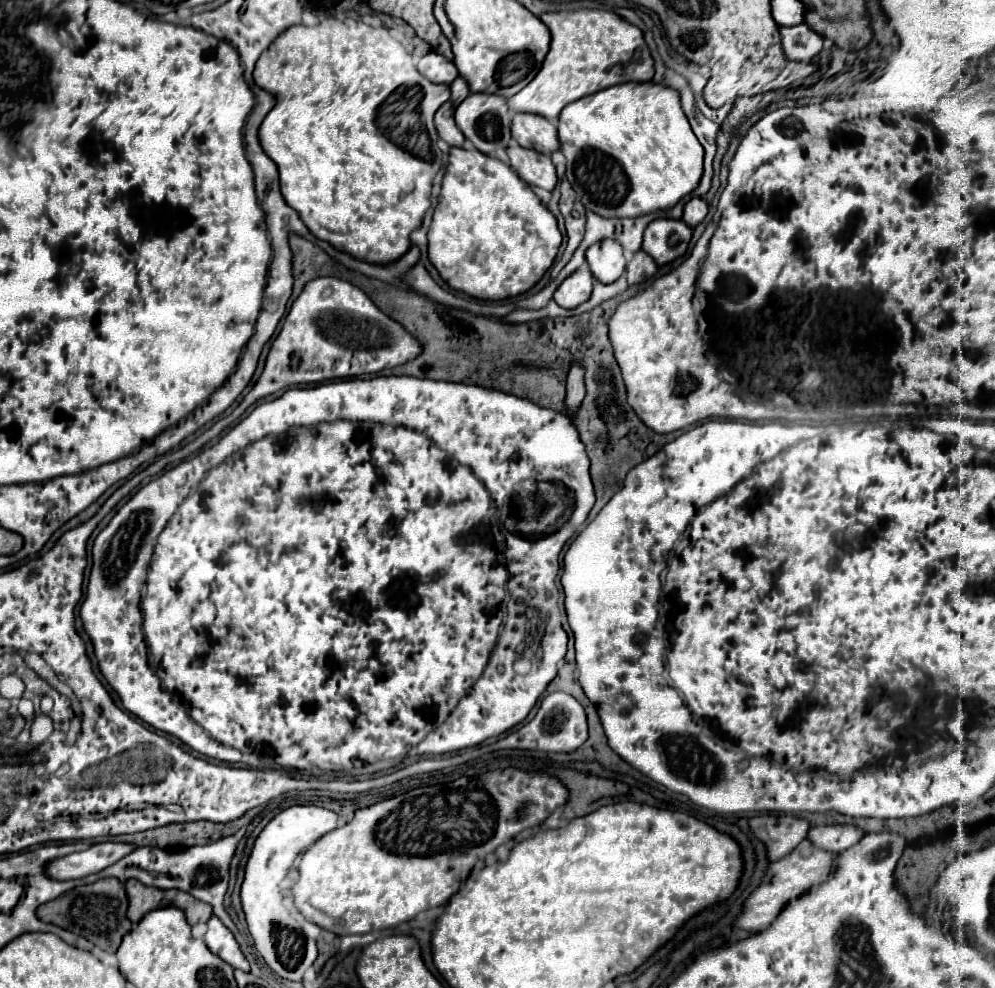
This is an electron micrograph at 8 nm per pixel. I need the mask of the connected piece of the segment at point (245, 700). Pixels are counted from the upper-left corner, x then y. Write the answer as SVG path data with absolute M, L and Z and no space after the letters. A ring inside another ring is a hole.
M378 375L378 376L375 376L375 377L372 377L372 378L366 378L366 379L362 379L362 378L361 378L361 376L358 376L358 377L351 377L351 378L343 378L343 379L333 379L333 380L328 380L328 381L324 381L324 383L323 383L323 382L321 382L321 383L313 383L313 384L318 384L318 385L316 385L316 386L313 386L313 388L291 388L291 390L287 390L287 392L285 392L285 393L284 393L284 394L283 394L283 395L282 395L282 396L279 396L279 398L275 398L275 400L269 400L269 402L293 402L293 426L299 426L299 428L291 428L291 430L289 430L289 404L259 404L259 406L257 406L257 408L255 408L255 410L253 410L253 412L251 412L251 414L249 414L249 416L247 416L247 418L245 418L245 420L241 420L241 422L239 422L239 424L237 424L237 426L235 426L235 428L233 428L233 430L229 430L229 432L227 432L227 434L225 434L225 436L223 436L223 438L221 438L221 440L219 440L219 442L217 442L217 444L215 444L215 446L211 446L211 448L207 448L207 450L203 450L203 452L199 452L199 454L197 454L197 456L193 456L193 458L191 458L191 460L185 460L185 462L181 462L181 464L179 464L179 466L175 466L175 468L173 468L173 470L167 470L167 472L165 472L165 474L161 474L161 476L159 476L159 478L155 478L155 480L151 480L151 482L149 482L149 484L145 484L145 486L143 486L143 488L141 488L141 490L139 490L139 492L137 492L137 494L133 494L133 496L131 496L131 498L129 498L129 500L126 500L126 499L127 499L127 498L123 498L123 499L122 499L122 500L121 500L121 501L120 501L120 502L119 502L119 504L117 504L117 505L116 505L116 506L115 506L115 507L114 507L114 510L113 510L113 511L111 511L111 512L110 512L110 513L109 513L109 514L108 514L108 515L107 515L107 516L105 516L105 517L104 517L104 519L103 519L103 520L102 520L102 521L101 521L101 522L100 522L100 523L99 523L99 524L98 524L98 526L97 526L97 527L96 527L96 529L95 529L95 530L94 530L94 531L93 531L93 533L92 533L92 534L91 534L91 536L90 536L90 537L89 537L89 539L88 539L88 541L87 541L87 545L86 545L86 552L87 552L87 561L88 561L88 565L87 565L87 567L86 567L86 569L85 569L85 573L84 573L84 579L83 579L83 583L82 583L82 592L83 592L83 594L82 594L82 598L85 598L85 600L81 600L81 601L80 601L80 602L79 602L79 603L78 603L78 605L77 605L77 606L76 606L76 608L75 608L75 628L76 628L76 630L77 630L77 632L78 632L78 634L79 634L79 635L80 635L80 636L81 636L81 637L82 637L82 639L83 639L83 640L84 640L84 643L85 643L85 649L86 649L86 655L87 655L87 656L88 656L88 657L89 657L89 659L90 659L90 660L91 660L91 661L92 661L92 664L93 664L93 671L94 671L94 673L95 673L95 675L96 675L96 676L97 676L97 677L98 677L98 679L99 679L99 680L100 680L100 681L101 681L101 682L102 682L102 684L103 684L103 685L104 685L104 687L105 687L105 688L106 688L106 690L107 690L107 691L108 691L108 692L109 692L109 694L110 694L110 695L111 695L111 697L112 697L112 698L113 698L113 700L114 700L114 702L115 702L115 704L116 704L116 705L118 705L118 707L119 707L119 708L121 708L121 709L122 709L122 710L129 710L129 712L131 712L131 714L135 714L135 715L133 715L133 718L134 718L134 720L136 720L136 721L137 721L137 720L138 720L138 721L139 721L139 720L140 720L140 722L142 722L142 721L141 721L141 720L143 720L143 722L147 722L147 724L149 724L149 730L150 730L150 729L152 729L152 727L151 727L151 726L153 726L153 728L155 728L155 733L157 733L157 734L159 734L159 735L161 735L161 736L164 736L164 735L165 735L165 734L164 734L164 733L163 733L163 732L167 732L167 734L171 734L171 736L172 736L172 737L171 737L171 738L170 738L170 740L171 740L171 741L172 741L172 742L173 742L173 743L175 743L175 744L177 744L177 745L178 745L178 746L181 746L181 747L182 747L182 748L183 748L183 749L186 749L186 751L187 751L187 752L189 752L189 753L191 753L191 754L194 754L194 756L196 756L196 757L198 757L198 758L202 758L202 759L203 759L203 758L204 758L204 756L207 756L207 758L213 758L213 760L219 760L219 762L229 762L229 764L247 764L247 766L249 766L249 768L259 768L259 770L265 770L265 768L283 768L283 770L299 770L299 772L305 772L305 774L311 774L311 776L323 776L323 774L329 774L329 772L341 772L341 774L345 774L345 775L348 775L348 776L351 776L351 777L355 777L355 776L361 776L361 775L373 775L373 774L375 774L375 773L377 773L377 772L380 772L380 771L383 771L383 770L387 770L387 769L390 769L390 768L393 768L393 767L395 767L395 766L397 766L397 765L399 765L399 764L400 764L400 763L402 763L402 761L403 761L403 759L405 759L405 758L407 758L407 757L409 757L409 756L441 756L441 754L453 754L453 752L457 752L457 750L463 750L463 748L473 748L473 746L477 746L477 744L481 744L481 742L485 742L485 740L489 740L489 738L497 738L497 736L501 736L501 734L503 734L503 732L506 732L506 733L505 733L505 734L504 734L504 736L505 736L505 735L507 735L507 734L508 734L508 733L507 733L507 730L509 730L509 728L513 728L513 726L515 726L515 724L520 724L520 725L519 725L519 727L520 727L520 726L521 726L521 725L525 725L525 724L527 724L527 723L528 723L528 722L530 722L530 721L531 721L531 720L532 720L532 719L533 719L533 718L534 718L534 716L535 716L535 714L536 714L536 713L537 713L537 710L538 710L538 709L539 709L539 707L540 707L540 703L541 703L541 700L542 700L542 699L543 699L543 698L544 698L544 697L545 697L545 696L547 696L547 695L548 695L548 694L550 694L550 693L551 693L551 692L547 692L547 689L546 689L546 691L545 691L545 688L547 688L547 684L549 684L549 682L551 682L551 680L553 680L553 678L555 678L555 674L557 674L557 668L559 668L559 664L561 664L561 662L563 662L563 658L565 658L565 652L573 652L573 654L575 654L575 648L574 648L574 642L575 642L575 638L574 638L574 636L573 636L573 632L572 632L572 631L571 631L571 629L570 629L570 627L569 627L569 624L568 624L568 622L567 622L567 621L566 621L566 620L567 620L567 619L566 619L566 613L565 613L565 607L564 607L564 599L565 599L565 595L564 595L564 591L563 591L563 588L562 588L562 586L561 586L561 584L560 584L560 581L559 581L559 580L558 580L558 581L557 581L557 583L556 583L556 585L557 585L557 586L555 586L555 580L557 580L557 576L559 576L559 559L560 559L560 565L562 565L562 567L561 567L561 569L562 569L562 570L563 570L563 558L564 558L564 556L565 556L565 553L566 553L566 552L567 552L567 550L568 550L568 549L569 549L569 548L570 548L570 546L571 546L571 544L572 544L572 542L573 542L573 541L574 541L574 540L575 540L575 536L573 536L573 534L575 534L575 530L577 530L577 528L579 528L579 526L581 526L581 524L583 524L583 522L585 522L585 520L587 520L587 516L589 516L589 512L591 512L591 508L593 508L593 504L595 504L595 490L593 490L593 482L591 482L591 474L589 474L589 458L587 458L587 452L585 452L585 444L583 444L583 442L581 442L581 440L579 440L579 432L577 432L577 430L575 430L575 424L573 424L573 418L571 418L571 414L567 414L567 412L555 412L555 410L549 410L549 408L541 408L541 406L537 406L537 404L533 404L533 402L531 402L531 400L525 400L525 398L519 398L519 396L515 396L515 394L505 394L505 392L499 392L499 390L489 390L489 388L481 388L481 386L469 386L469 384L459 384L459 382L445 382L445 380L425 380L425 378L413 378L413 376L393 376L393 375L391 375L391 376L382 376L382 375ZM471 470L473 470L473 472L475 472L475 476L477 476L477 478L479 478L479 480L481 480L481 482L483 482L483 484L485 484L485 488L487 488L487 490L489 490L489 492L491 492L491 496L493 496L493 500L503 500L503 498L507 498L507 496L509 496L509 490L513 490L513 486L515 486L515 484L519 484L519 482L523 482L523 480L527 480L527 478L533 478L533 480L547 480L547 482L553 482L553 480L557 480L557 482L563 482L563 484L565 484L565 486L567 486L567 488L571 488L571 490L575 490L575 500L577 500L577 502L575 502L575 510L573 510L573 516L571 516L571 518L569 518L569 522L567 522L567 524L563 524L563 526L561 526L561 530L559 530L559 532L555 532L555 534L549 534L549 536L545 536L545 538L541 538L541 540L535 540L535 542L531 542L531 540L525 540L525 538L511 538L511 540L507 540L507 550L505 550L505 544L503 544L503 536L501 536L501 532L499 532L499 522L497 522L497 508L495 508L495 504L493 504L493 500L491 500L491 496L489 496L489 492L485 492L485 488L483 488L483 484L481 484L481 482L475 482L475 476L473 476L473 472L471 472ZM147 568L149 568L149 584L147 584L147 594L145 594L145 600L143 600L143 606L141 606L141 608L143 608L143 616L141 616L141 610L139 610L139 600L141 600L141 588L143 588L143 584L145 584L145 578L147 578ZM505 584L507 584L507 586L509 586L509 592L511 592L511 600L509 600L509 604L507 604L507 622L505 622L505 626L503 626L503 632L501 632L501 636L499 636L499 626L501 626L501 618L503 618L503 612L501 612L501 604L503 604L503 600L505 600L505 594L507 594L507 590L505 590ZM525 648L531 648L531 650L533 650L533 668L531 668L531 672L529 672L529 674L525 674L525 676L519 676L519 674L515 674L515 670L513 670L513 664L515 664L515 660L517 660L517 658L519 658L519 654L521 654L521 652L523 652L523 650L525 650Z

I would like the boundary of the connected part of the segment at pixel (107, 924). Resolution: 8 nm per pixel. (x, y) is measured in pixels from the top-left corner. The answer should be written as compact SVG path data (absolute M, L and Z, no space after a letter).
M105 878L105 880L93 882L93 884L87 884L87 886L79 886L71 892L65 892L63 896L43 904L37 910L37 916L43 922L57 924L65 930L71 930L71 932L87 938L101 950L117 952L121 938L131 930L131 922L127 918L127 906L129 904L127 904L125 886L117 878Z

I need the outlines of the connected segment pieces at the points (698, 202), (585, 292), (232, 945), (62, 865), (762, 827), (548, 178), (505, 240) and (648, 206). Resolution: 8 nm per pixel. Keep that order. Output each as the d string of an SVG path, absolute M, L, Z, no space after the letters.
M693 198L687 202L685 212L683 212L683 222L691 228L695 228L697 224L701 224L707 216L707 202L701 198Z
M583 264L583 268L579 268L579 272L573 272L567 280L561 282L561 286L555 290L553 300L567 310L577 308L585 300L589 300L591 290L593 290L593 276L591 276L591 270L587 268L587 264Z
M213 916L213 918L207 922L205 944L207 944L207 948L211 950L211 954L215 954L215 956L219 956L221 960L225 960L231 968L249 972L249 962L247 962L247 958L243 956L243 952L239 950L239 944L235 942L231 930L229 930L227 926L223 926L217 916Z
M125 842L93 844L83 852L75 852L71 856L65 856L63 860L55 860L55 864L51 864L51 876L59 880L69 880L101 872L103 868L131 854L135 848L137 848L135 844L125 844Z
M763 814L749 820L749 828L767 848L767 860L779 860L785 852L791 852L801 840L805 840L809 824L793 816Z
M517 144L507 148L511 168L527 182L539 188L545 188L553 192L557 186L557 176L555 176L555 166L547 154L531 152L527 148L519 148Z
M451 148L451 156L449 156L449 164L447 164L447 172L443 178L443 188L439 194L439 204L433 212L433 222L431 222L431 230L429 230L429 260L433 262L433 266L439 270L439 276L455 290L461 290L477 300L507 300L507 298L515 298L519 294L525 294L527 290L531 290L541 278L543 274L551 268L551 264L555 262L555 256L559 252L561 246L561 232L557 228L557 220L555 216L541 204L541 200L533 194L533 190L529 186L525 186L519 176L501 160L491 158L491 156L483 156L479 150L463 150L463 148Z
M619 84L615 88L607 88L603 92L597 92L595 96L585 96L583 100L575 100L575 104L569 104L561 116L559 116L559 142L561 142L561 152L565 154L567 160L571 160L571 164L567 166L567 180L571 182L573 190L579 192L579 198L583 202L583 206L603 218L637 218L637 216L645 216L657 210L669 210L673 208L683 196L691 194L703 176L703 146L699 144L699 140L695 138L695 134L691 132L691 126L687 122L687 116L681 108L679 102L679 92L661 84Z

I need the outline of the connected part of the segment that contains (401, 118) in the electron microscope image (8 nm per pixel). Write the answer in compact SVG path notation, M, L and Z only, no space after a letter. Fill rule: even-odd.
M323 20L317 26L291 26L287 28L257 60L255 66L255 82L271 92L277 98L275 108L265 116L261 128L259 128L259 142L265 150L265 154L277 164L279 178L281 178L281 192L283 198L291 208L295 208L301 216L301 220L307 224L311 234L319 240L329 242L335 250L345 252L353 258L371 262L371 264L387 264L399 260L409 248L411 248L411 232L417 230L423 222L425 212L431 208L431 188L433 188L433 176L443 166L441 162L441 150L437 148L437 132L433 126L433 116L449 100L449 88L431 84L425 76L417 72L417 68L411 64L411 56L407 50L389 36L385 28L371 28L363 22L339 22L339 20ZM387 116L395 116L397 124L393 128L383 128L377 120L385 120Z

